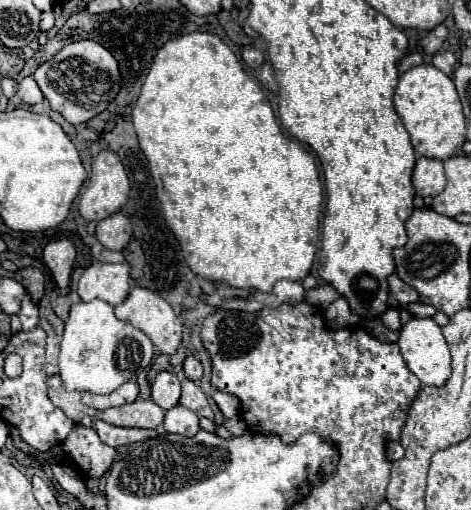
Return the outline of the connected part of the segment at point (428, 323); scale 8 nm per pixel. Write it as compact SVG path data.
M410 318L400 330L398 346L406 366L422 384L442 386L450 378L450 350L442 336L442 328L432 318Z

